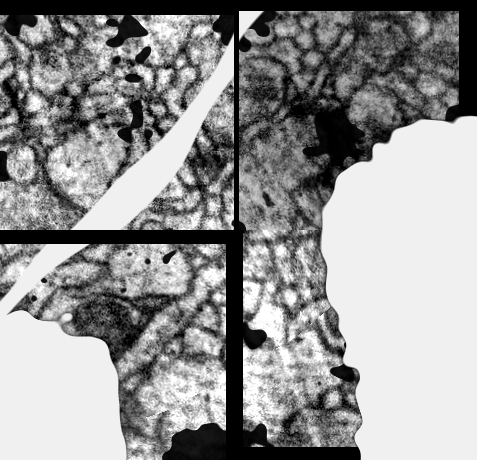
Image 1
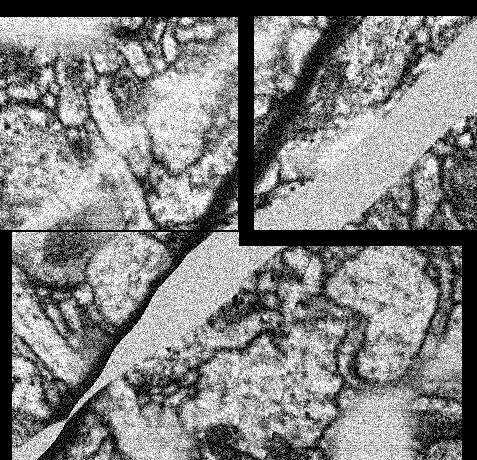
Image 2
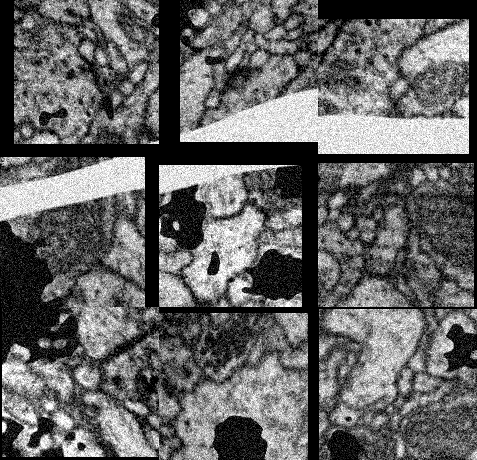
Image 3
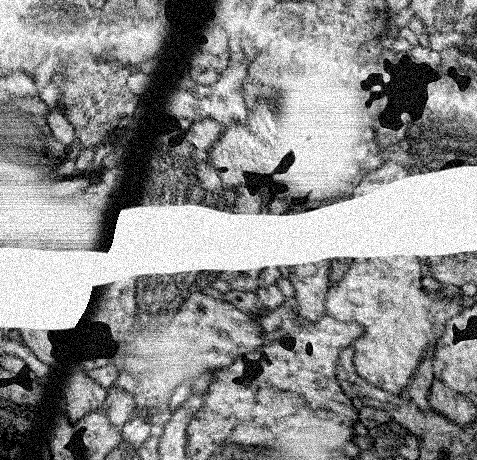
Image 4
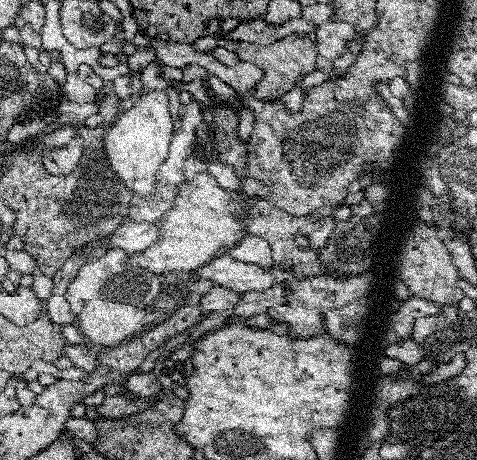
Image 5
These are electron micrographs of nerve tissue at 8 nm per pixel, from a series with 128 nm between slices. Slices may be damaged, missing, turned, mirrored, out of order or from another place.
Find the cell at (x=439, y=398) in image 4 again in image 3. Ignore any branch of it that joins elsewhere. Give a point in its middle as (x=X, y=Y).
(x=423, y=383)

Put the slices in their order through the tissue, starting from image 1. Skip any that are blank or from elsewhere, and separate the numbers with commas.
1, 5, 3, 2, 4

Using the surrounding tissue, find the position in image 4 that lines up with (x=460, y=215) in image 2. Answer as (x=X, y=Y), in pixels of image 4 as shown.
(x=415, y=157)

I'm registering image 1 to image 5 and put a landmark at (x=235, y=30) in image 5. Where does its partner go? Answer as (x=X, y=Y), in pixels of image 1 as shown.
(x=211, y=50)

